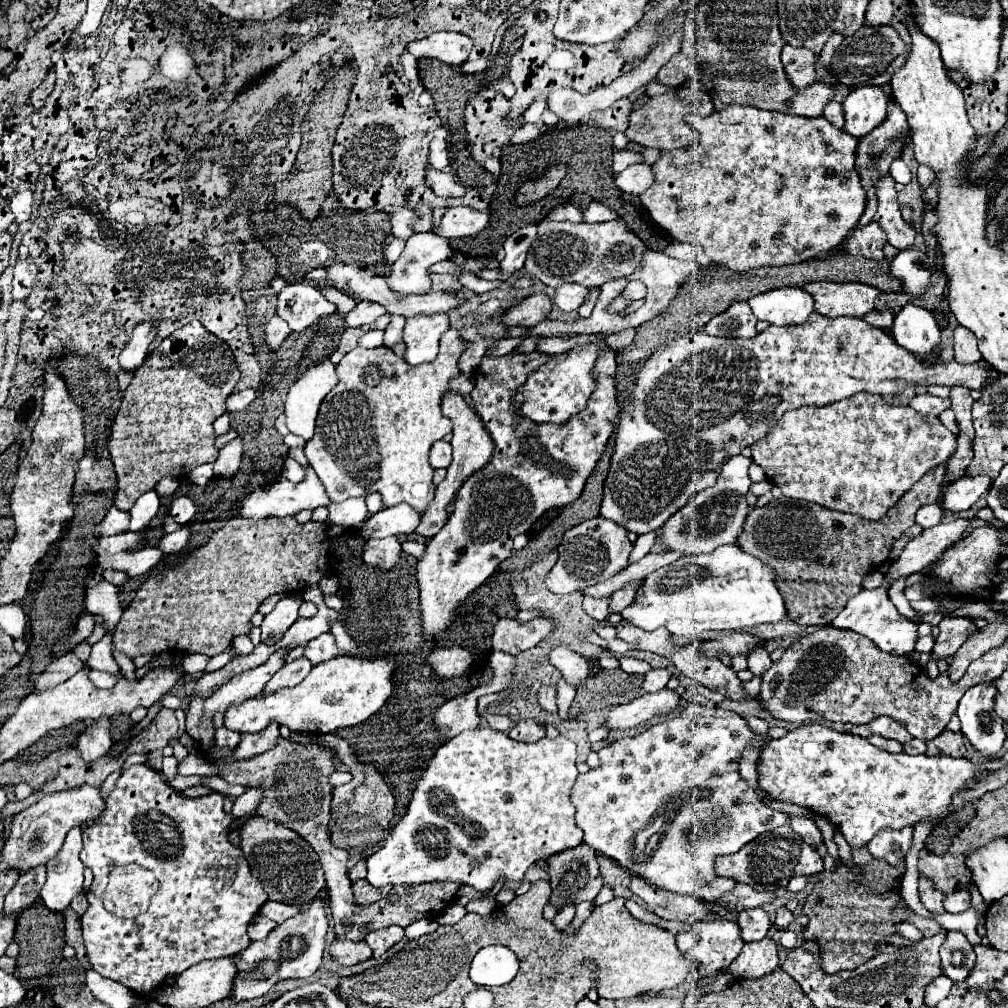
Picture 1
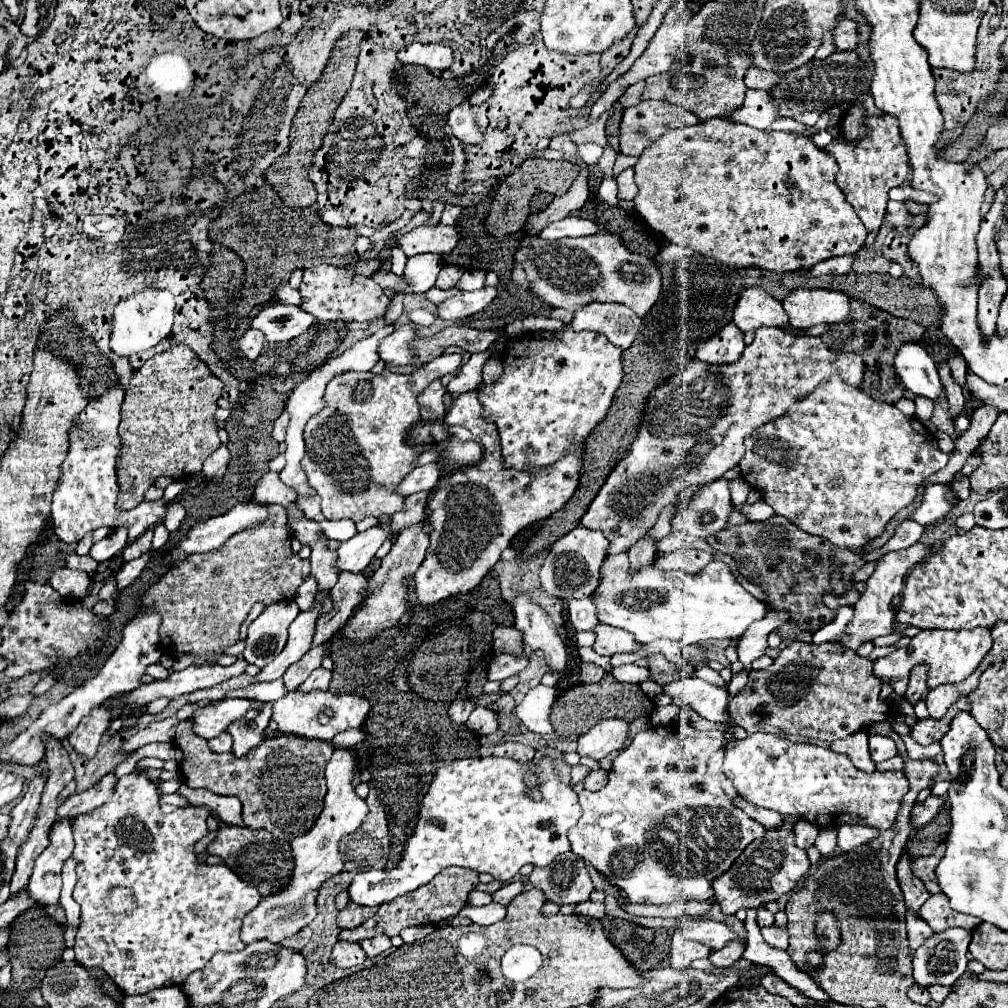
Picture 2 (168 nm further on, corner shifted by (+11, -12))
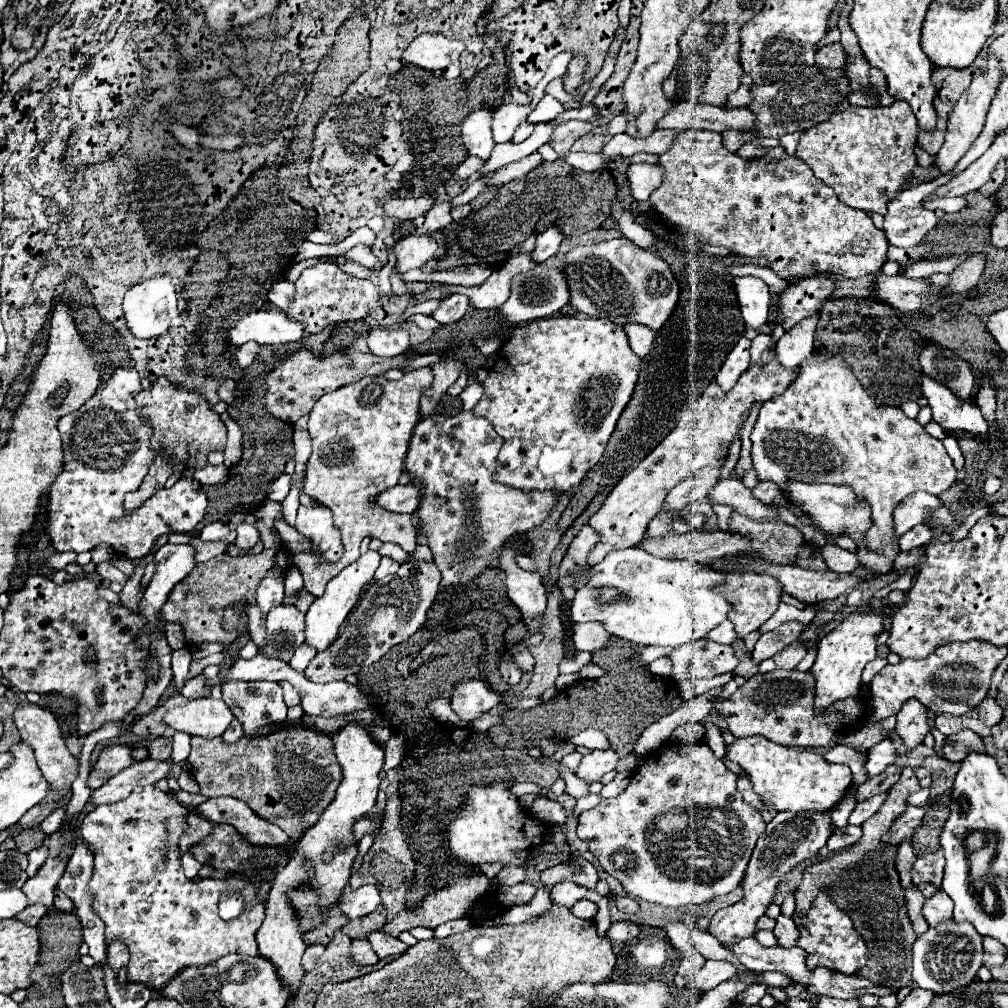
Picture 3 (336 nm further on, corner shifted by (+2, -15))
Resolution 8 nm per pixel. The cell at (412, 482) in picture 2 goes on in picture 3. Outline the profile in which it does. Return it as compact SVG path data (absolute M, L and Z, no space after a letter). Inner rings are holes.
M405 484L405 486L393 486L383 490L373 498L373 504L399 514L413 514L421 500L421 486L419 484Z

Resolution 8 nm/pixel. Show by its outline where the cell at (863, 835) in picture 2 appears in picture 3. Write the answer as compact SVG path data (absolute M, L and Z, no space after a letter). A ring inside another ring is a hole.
M847 824L843 828L835 828L833 836L827 840L827 848L831 852L839 852L839 850L853 846L859 838L861 838L861 826L849 826Z

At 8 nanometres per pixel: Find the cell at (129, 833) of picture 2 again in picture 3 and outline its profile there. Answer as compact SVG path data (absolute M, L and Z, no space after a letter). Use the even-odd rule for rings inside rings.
M137 786L129 794L129 798L121 802L95 806L95 810L89 812L79 826L81 838L95 854L95 870L89 888L95 894L93 908L107 926L105 928L107 942L121 938L131 952L131 960L127 966L129 982L143 982L155 990L161 990L177 972L185 970L187 966L211 964L213 960L231 952L257 956L255 932L261 928L265 914L263 910L265 906L255 904L249 912L241 914L237 920L225 922L217 914L221 892L241 890L247 904L251 906L255 902L255 888L249 882L237 878L223 878L223 880L199 878L197 882L185 878L177 842L181 832L187 830L187 814L189 810L181 806L175 800L175 796L165 794L155 786Z

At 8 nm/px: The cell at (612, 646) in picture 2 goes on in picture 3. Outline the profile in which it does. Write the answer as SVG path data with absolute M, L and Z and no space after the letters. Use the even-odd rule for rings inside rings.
M583 622L583 624L573 624L573 646L575 650L599 650L603 646L607 646L609 642L609 634L605 632L605 628L601 628L599 624L593 622Z

